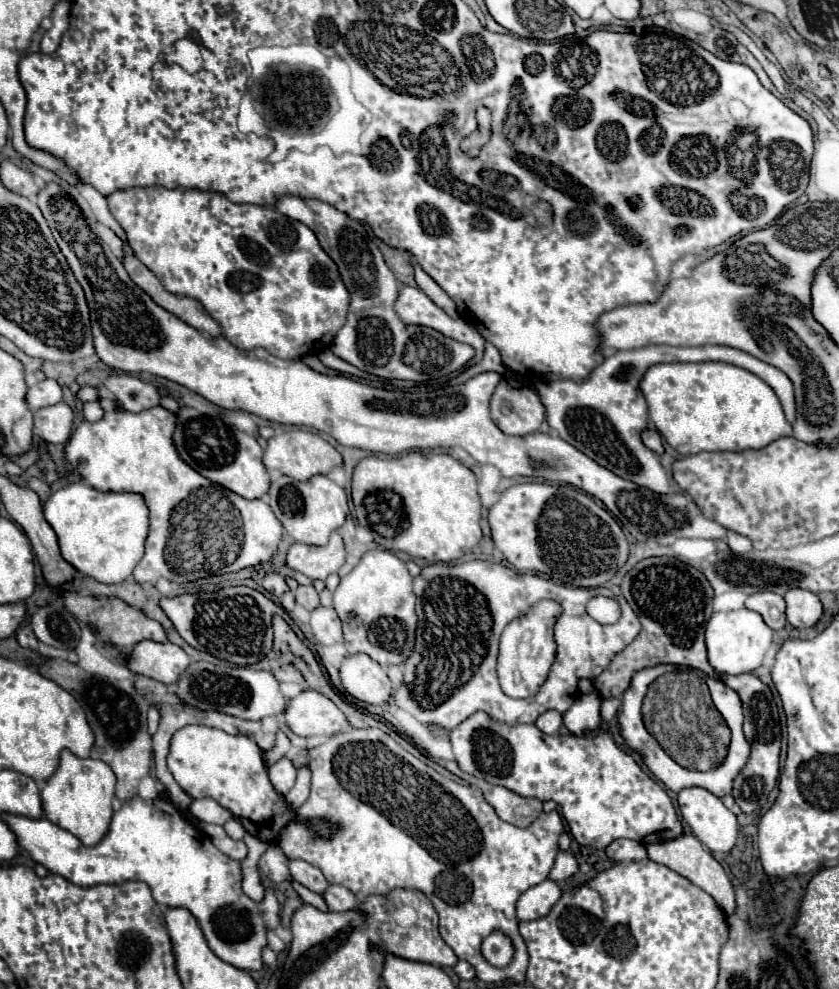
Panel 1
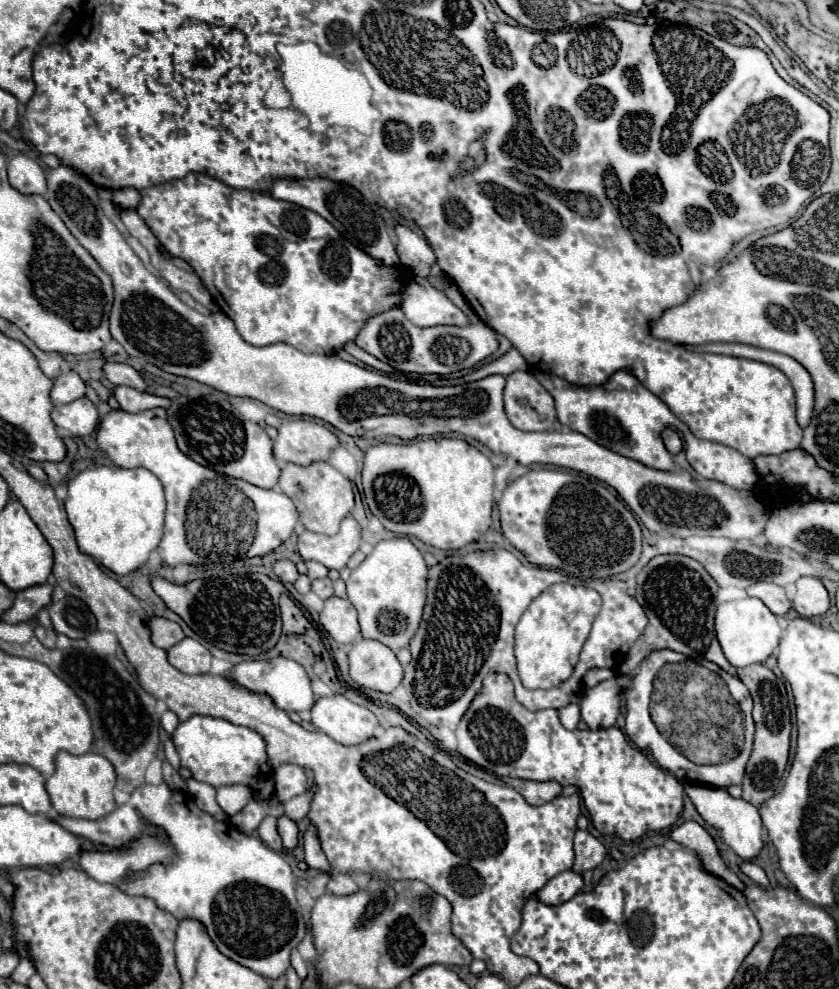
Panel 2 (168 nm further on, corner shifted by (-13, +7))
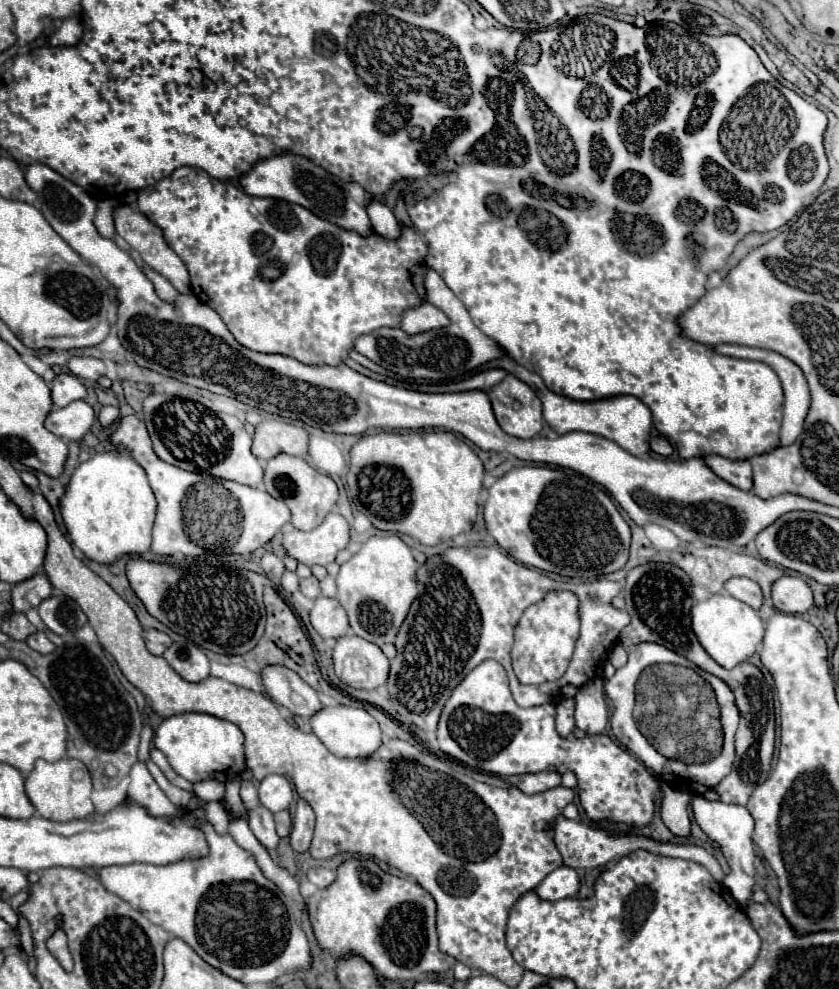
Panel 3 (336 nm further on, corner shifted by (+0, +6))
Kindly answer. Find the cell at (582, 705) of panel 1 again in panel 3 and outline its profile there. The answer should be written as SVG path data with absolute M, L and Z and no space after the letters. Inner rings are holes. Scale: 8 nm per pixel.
M597 677L579 687L575 695L575 723L585 733L603 733L607 721L609 713L603 699L603 679Z

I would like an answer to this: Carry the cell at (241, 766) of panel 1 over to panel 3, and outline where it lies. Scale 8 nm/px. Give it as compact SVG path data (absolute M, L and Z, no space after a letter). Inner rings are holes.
M181 713L163 719L155 731L155 747L167 757L177 775L191 783L215 779L229 783L245 771L245 737L237 725L205 713Z

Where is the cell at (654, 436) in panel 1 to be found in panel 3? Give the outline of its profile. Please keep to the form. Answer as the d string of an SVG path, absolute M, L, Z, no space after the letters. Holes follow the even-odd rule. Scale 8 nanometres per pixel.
M657 435L657 437L651 439L651 451L655 451L657 455L663 455L663 457L669 457L673 453L673 447L665 437Z

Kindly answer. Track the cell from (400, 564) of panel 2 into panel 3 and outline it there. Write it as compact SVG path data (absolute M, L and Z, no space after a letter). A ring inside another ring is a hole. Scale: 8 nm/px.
M397 535L371 537L359 553L341 565L337 575L337 599L347 611L355 635L379 647L395 641L395 635L417 597L415 571L417 563L411 549Z

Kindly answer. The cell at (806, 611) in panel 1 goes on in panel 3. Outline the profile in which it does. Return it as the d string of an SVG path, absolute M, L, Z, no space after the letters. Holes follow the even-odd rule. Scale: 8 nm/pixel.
M783 575L779 581L775 581L771 599L779 611L793 615L803 615L813 605L811 587L805 583L803 577L797 575Z

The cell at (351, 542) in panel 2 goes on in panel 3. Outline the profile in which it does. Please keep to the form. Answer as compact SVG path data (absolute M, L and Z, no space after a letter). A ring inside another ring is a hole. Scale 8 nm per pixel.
M329 513L313 531L293 529L283 535L287 555L305 565L327 565L349 543L349 525L339 513Z

